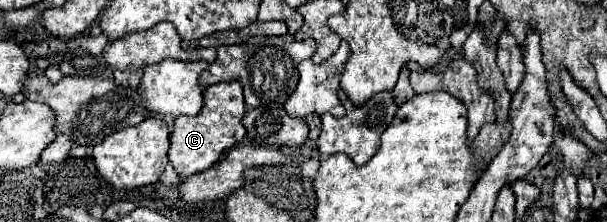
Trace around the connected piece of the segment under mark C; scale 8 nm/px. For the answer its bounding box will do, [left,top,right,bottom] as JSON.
[169,81,247,179]

